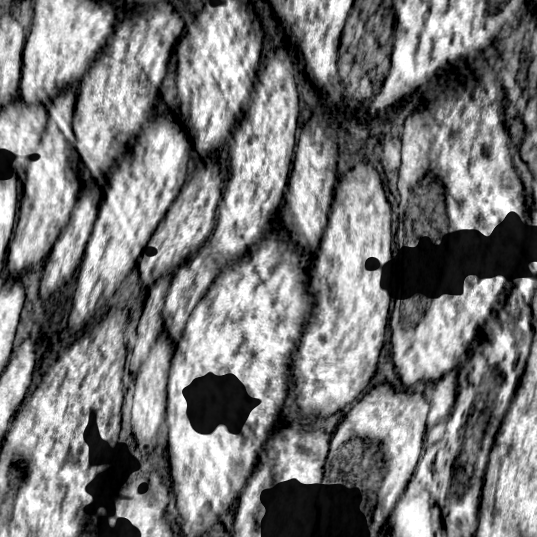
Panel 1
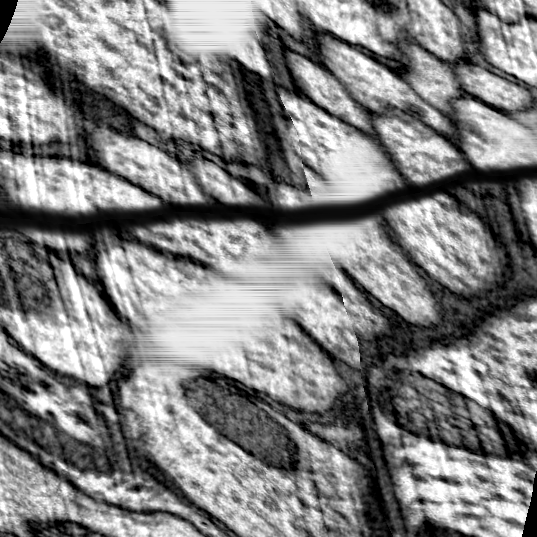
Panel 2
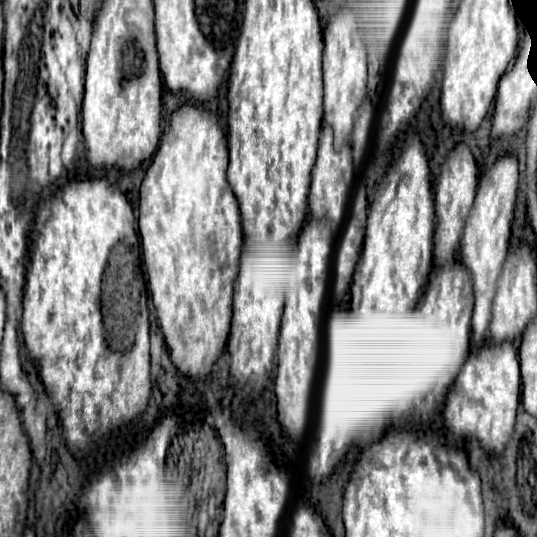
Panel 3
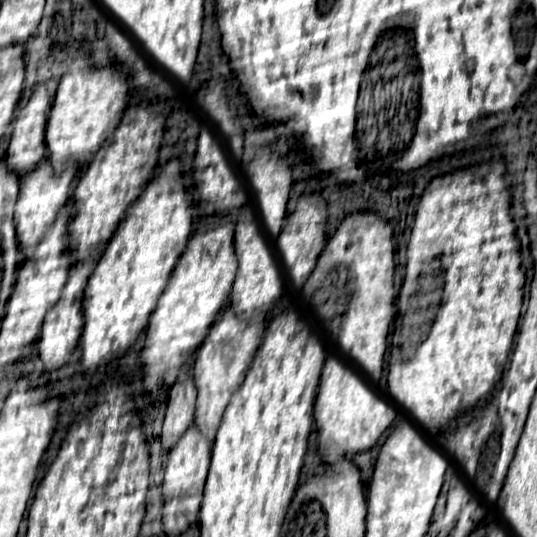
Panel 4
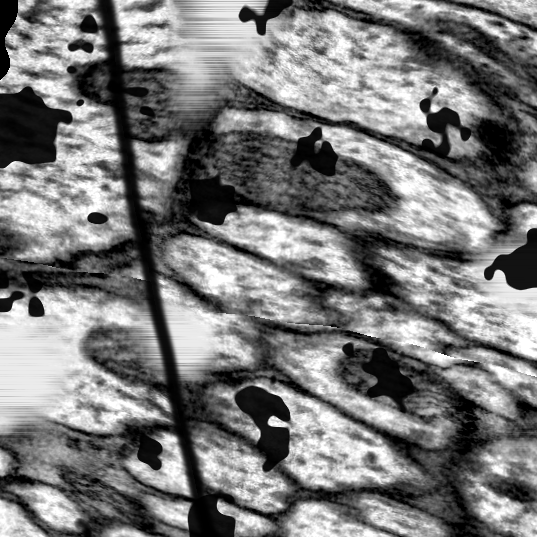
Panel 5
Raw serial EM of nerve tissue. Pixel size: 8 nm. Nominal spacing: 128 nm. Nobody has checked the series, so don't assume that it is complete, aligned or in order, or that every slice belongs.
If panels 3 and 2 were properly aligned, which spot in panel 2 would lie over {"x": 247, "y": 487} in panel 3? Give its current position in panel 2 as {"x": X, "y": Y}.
{"x": 436, "y": 373}

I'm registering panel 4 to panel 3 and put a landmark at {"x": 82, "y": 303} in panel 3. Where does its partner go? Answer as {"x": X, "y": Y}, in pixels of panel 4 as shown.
{"x": 461, "y": 283}

